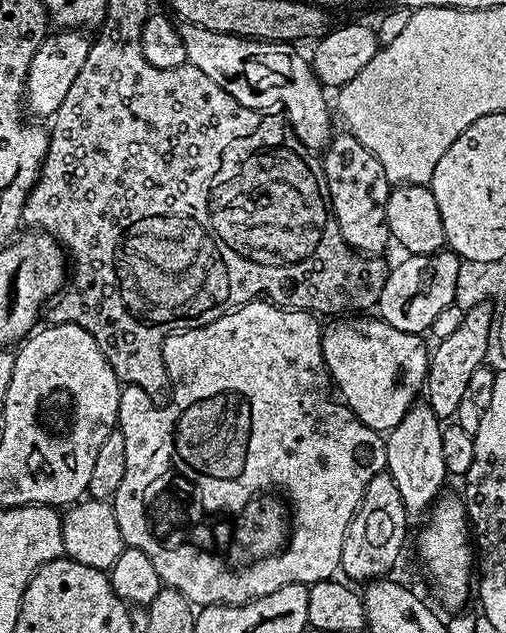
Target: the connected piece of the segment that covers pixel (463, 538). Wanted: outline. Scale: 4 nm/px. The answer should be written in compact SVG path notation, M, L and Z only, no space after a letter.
M444 493L437 498L427 512L426 520L428 524L424 527L424 532L420 535L420 540L416 543L416 551L420 554L420 559L424 562L424 567L428 570L428 575L432 578L432 583L436 586L436 599L448 611L456 611L468 599L468 590L474 587L474 547L470 542L470 524L468 521L468 511L464 507L464 500L459 494L448 495Z

